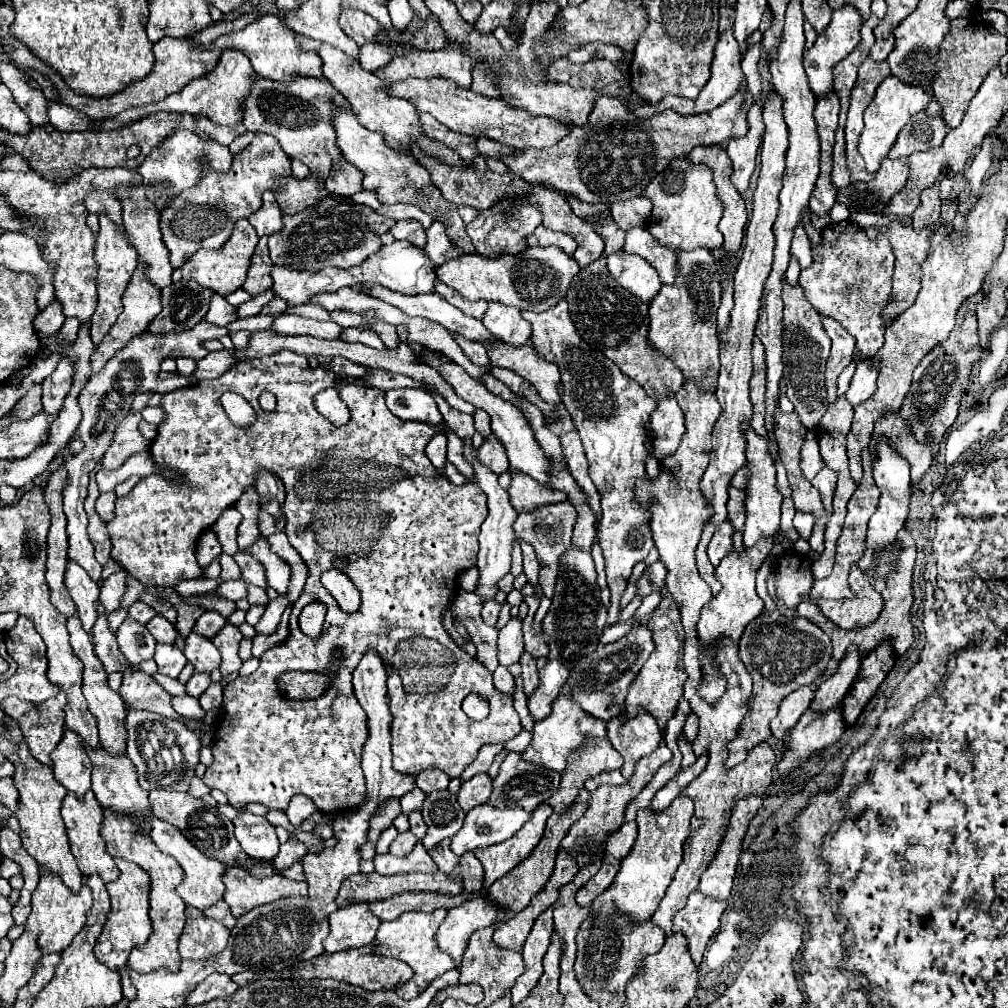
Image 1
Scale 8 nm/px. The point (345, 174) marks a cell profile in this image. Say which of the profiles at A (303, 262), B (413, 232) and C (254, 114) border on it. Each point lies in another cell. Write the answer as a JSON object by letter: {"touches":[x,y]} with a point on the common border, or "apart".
{"A":{"touches":[339,196]},"B":"apart","C":{"touches":[331,167]}}

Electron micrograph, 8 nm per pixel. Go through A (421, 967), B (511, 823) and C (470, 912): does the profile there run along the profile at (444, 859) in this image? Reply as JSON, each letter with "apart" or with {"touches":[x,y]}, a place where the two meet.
{"A":"apart","B":{"touches":[452,849]},"C":"apart"}

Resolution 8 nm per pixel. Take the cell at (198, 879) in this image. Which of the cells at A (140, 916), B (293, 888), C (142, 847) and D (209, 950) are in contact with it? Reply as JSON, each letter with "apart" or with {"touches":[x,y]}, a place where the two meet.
{"A":"apart","B":{"touches":[222,882]},"C":{"touches":[178,865]},"D":{"touches":[194,907]}}

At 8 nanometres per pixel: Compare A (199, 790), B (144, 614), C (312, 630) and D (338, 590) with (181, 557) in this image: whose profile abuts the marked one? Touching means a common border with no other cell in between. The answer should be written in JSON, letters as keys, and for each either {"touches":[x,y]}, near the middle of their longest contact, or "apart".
{"A":{"touches":[205,783]},"B":"apart","C":{"touches":[310,637]},"D":{"touches":[334,597]}}

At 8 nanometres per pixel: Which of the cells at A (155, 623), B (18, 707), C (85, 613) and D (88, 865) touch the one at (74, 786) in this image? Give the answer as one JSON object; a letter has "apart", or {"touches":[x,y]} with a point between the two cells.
{"A":"apart","B":{"touches":[55,747]},"C":"apart","D":{"touches":[77,797]}}

